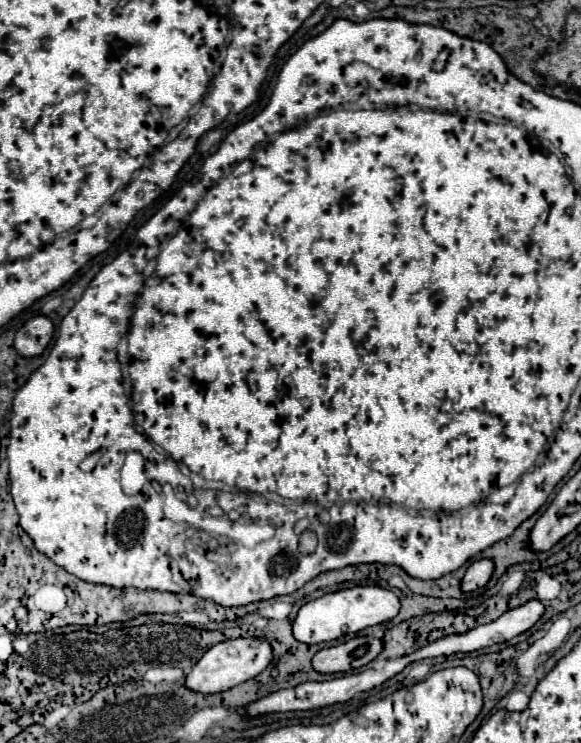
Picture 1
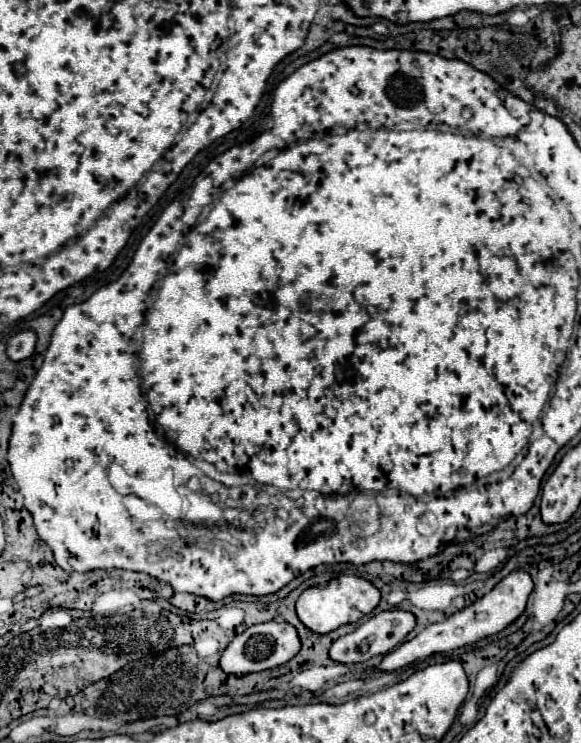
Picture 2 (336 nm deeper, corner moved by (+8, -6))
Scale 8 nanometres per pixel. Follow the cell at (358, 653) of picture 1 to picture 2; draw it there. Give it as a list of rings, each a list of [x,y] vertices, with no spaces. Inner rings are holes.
[[[390,609],[390,611],[382,611],[378,615],[372,615],[366,623],[362,623],[358,629],[354,629],[352,633],[336,639],[330,647],[330,659],[336,663],[358,663],[358,661],[368,661],[374,655],[386,655],[390,653],[400,641],[404,641],[404,637],[414,629],[416,619],[412,613],[408,611],[398,611],[398,609]]]

